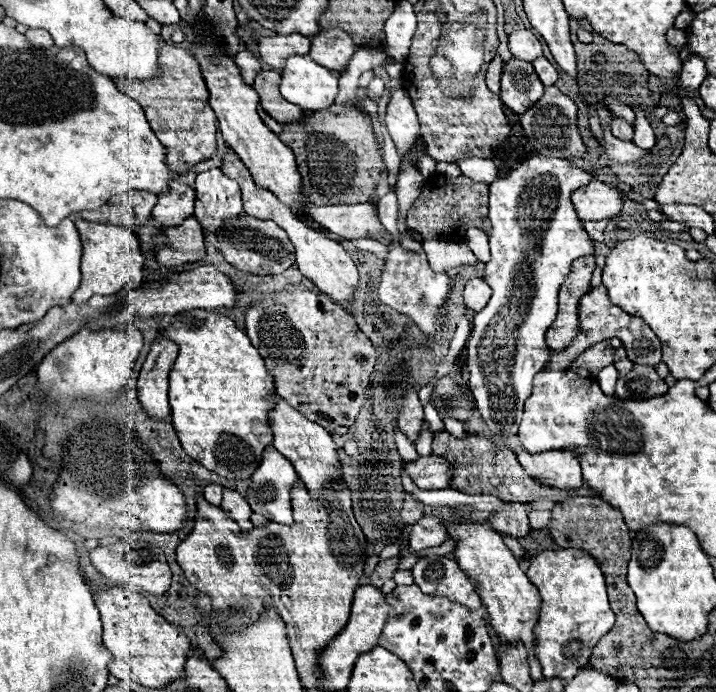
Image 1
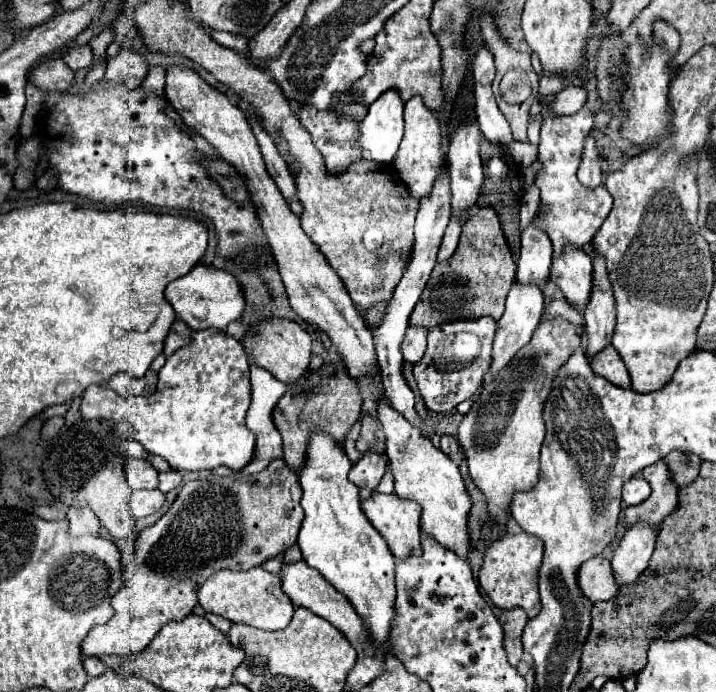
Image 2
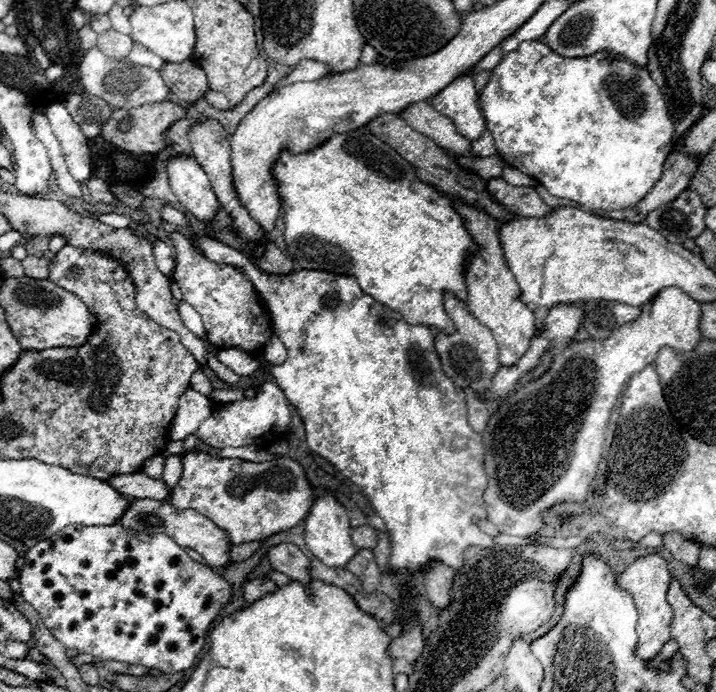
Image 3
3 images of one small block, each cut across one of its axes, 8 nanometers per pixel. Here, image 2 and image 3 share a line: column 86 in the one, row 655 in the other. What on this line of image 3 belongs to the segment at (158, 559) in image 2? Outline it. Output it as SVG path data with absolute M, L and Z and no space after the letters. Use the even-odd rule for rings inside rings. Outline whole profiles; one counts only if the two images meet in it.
M650 554L646 558L638 558L634 564L630 564L620 576L618 576L618 586L624 588L632 598L638 608L638 644L636 644L636 656L642 660L652 660L662 646L670 640L670 618L672 618L672 608L666 602L666 592L670 586L670 572L668 564L662 556Z

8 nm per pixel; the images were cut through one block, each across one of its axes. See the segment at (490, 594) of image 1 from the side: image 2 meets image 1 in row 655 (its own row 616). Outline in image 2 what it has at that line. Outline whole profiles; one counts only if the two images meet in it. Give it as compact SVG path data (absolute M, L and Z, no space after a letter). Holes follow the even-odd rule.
M526 532L520 534L504 534L496 540L484 556L484 564L478 574L478 582L486 596L502 610L508 608L524 608L528 618L538 616L540 612L540 594L538 594L538 574L542 564L544 544L536 536Z

